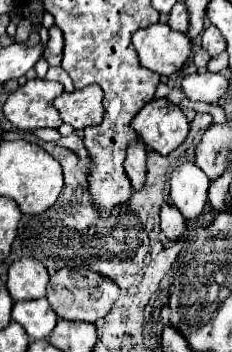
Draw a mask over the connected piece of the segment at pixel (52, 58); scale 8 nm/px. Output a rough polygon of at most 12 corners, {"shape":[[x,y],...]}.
{"shape":[[57,26],[49,28],[43,52],[49,66],[61,64],[63,36]]}

